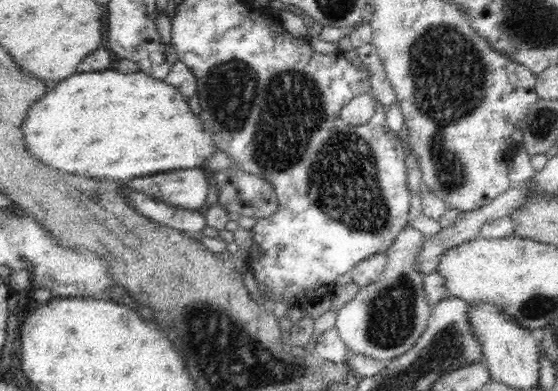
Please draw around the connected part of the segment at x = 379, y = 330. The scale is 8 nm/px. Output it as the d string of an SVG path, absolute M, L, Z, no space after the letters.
M402 228L386 251L386 267L380 277L360 288L355 297L337 311L335 328L342 342L354 354L387 362L410 351L422 337L432 311L423 288L424 275L417 269L415 261L424 238L419 229Z

